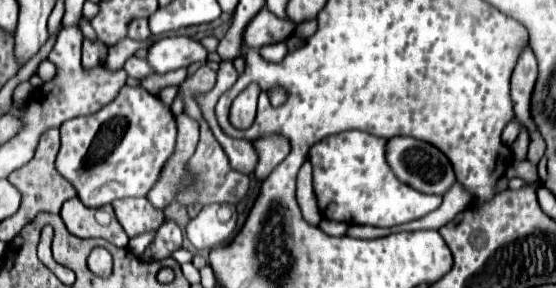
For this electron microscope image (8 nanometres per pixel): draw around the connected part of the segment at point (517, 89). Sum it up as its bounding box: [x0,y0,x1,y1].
[510,43,536,129]

